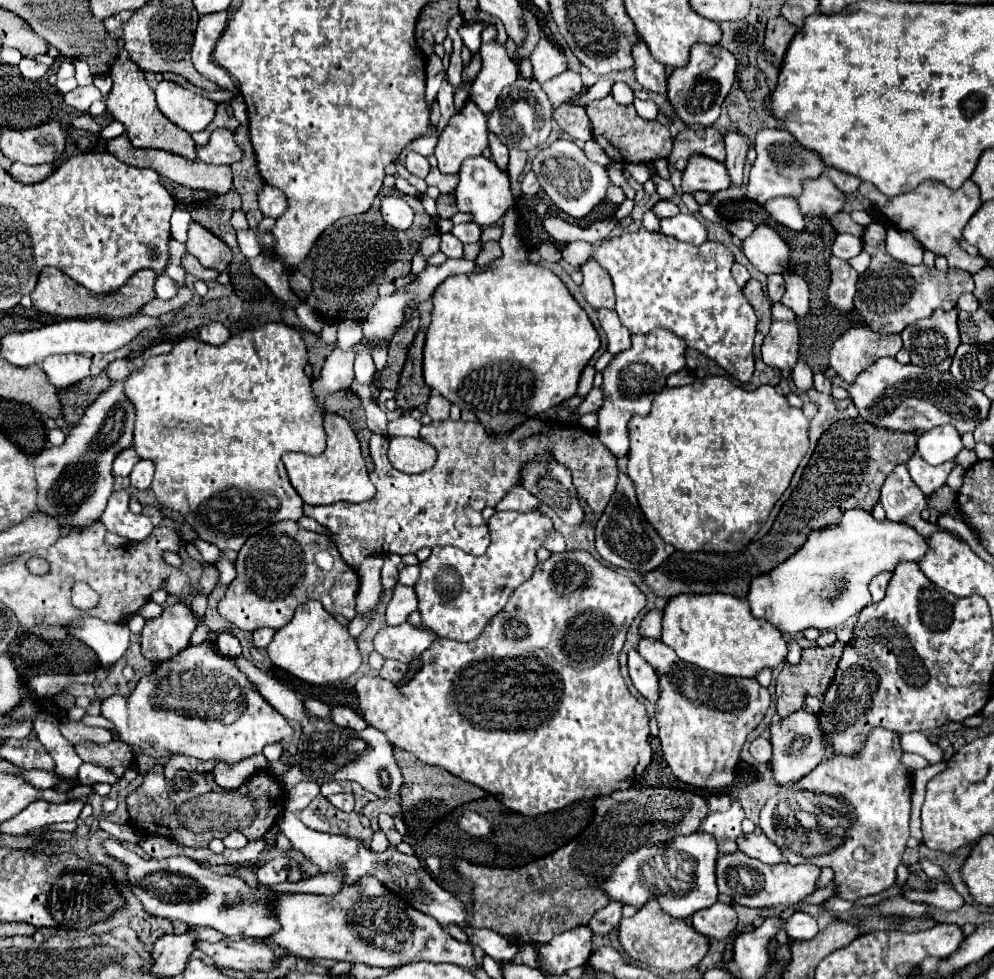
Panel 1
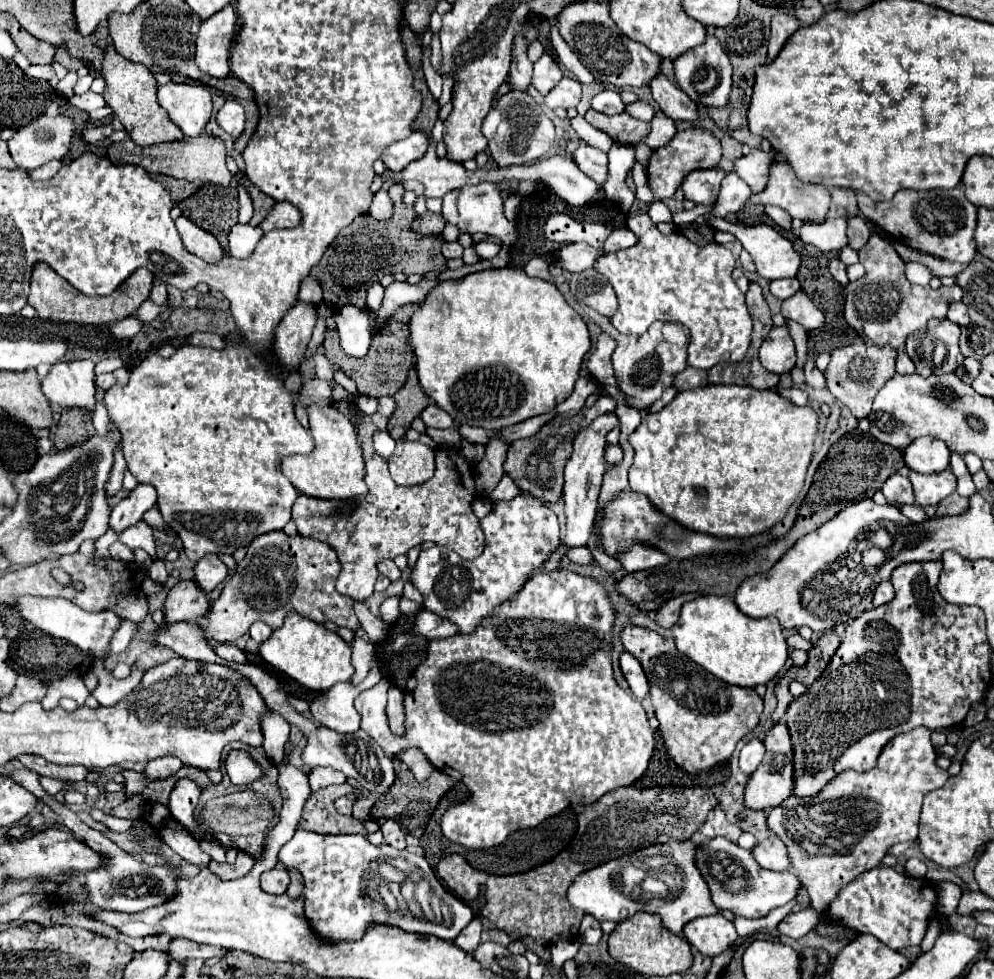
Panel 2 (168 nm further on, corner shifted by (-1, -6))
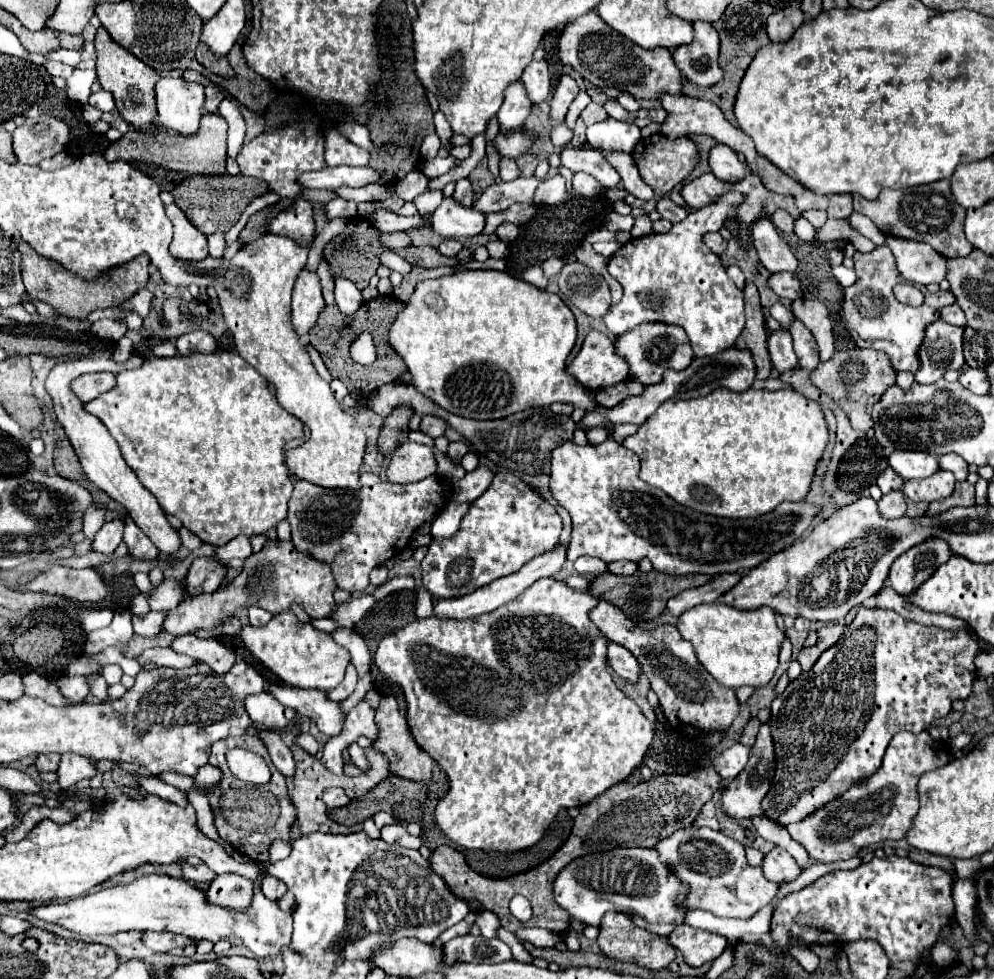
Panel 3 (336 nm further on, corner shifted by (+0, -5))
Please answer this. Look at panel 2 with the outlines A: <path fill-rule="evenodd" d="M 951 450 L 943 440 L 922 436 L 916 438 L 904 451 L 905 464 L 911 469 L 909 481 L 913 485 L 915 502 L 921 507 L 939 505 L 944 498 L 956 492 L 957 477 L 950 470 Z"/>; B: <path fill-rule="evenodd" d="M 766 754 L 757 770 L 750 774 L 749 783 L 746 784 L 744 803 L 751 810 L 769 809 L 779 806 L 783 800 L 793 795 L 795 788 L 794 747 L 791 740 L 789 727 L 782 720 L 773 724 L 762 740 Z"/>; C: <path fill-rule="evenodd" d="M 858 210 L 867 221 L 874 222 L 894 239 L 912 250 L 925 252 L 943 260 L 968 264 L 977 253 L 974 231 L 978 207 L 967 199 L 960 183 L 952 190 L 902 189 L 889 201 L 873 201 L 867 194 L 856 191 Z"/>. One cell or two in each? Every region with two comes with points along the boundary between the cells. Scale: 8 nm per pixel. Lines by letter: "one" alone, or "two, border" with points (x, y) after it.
A: two, border (949, 469), (931, 472), (911, 470)
B: one
C: one

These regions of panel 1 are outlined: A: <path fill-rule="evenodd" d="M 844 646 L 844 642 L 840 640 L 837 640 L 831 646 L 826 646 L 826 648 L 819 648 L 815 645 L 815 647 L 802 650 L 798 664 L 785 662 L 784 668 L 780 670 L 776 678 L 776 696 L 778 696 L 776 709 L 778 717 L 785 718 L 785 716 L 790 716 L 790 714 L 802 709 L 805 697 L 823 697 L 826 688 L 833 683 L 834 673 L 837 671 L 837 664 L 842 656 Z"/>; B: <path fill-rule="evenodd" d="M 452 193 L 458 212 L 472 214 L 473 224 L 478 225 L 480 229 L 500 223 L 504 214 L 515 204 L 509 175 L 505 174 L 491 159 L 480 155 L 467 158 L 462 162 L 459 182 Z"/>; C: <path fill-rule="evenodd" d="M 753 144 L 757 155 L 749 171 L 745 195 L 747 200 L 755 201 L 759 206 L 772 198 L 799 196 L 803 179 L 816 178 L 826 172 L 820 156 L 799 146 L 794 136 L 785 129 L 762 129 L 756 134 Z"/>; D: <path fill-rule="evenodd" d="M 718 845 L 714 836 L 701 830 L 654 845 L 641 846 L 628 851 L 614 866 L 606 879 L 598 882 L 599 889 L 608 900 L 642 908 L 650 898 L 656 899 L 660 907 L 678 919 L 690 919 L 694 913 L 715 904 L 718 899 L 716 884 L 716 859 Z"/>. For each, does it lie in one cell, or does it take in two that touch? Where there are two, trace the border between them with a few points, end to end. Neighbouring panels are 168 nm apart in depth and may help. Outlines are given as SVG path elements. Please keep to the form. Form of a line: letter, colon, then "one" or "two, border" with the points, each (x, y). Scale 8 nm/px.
A: one
B: one
C: one
D: one

